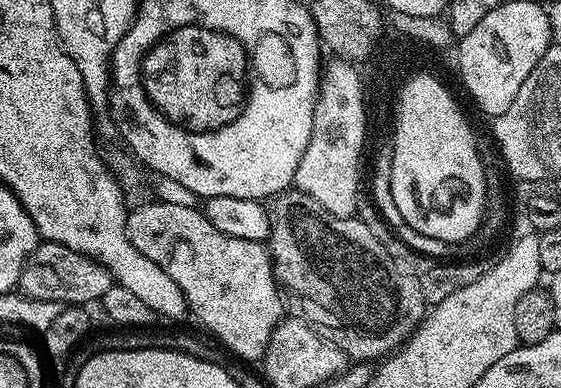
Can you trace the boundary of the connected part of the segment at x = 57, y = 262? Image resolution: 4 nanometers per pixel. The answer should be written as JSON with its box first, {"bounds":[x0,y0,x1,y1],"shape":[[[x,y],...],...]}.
{"bounds":[17,241,114,306],"shape":[[[42,241],[38,243],[36,250],[30,253],[29,263],[19,274],[17,288],[20,295],[27,299],[42,299],[46,302],[55,302],[62,306],[89,306],[89,303],[100,301],[103,294],[107,294],[109,288],[114,287],[113,275],[96,260],[89,256],[81,255],[61,243]]]}

